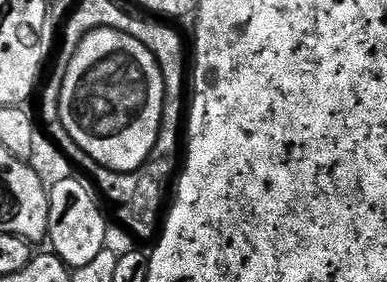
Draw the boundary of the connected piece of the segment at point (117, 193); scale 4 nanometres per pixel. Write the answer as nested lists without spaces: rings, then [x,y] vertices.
[[[155,145],[149,159],[140,167],[138,173],[118,173],[112,169],[99,169],[97,175],[99,175],[100,181],[99,185],[97,184],[97,189],[104,198],[107,196],[115,204],[116,219],[133,236],[150,242],[156,236],[157,226],[160,224],[161,214],[165,209],[163,196],[166,193],[168,196],[173,185],[173,178],[176,176],[180,165],[181,157],[171,157],[171,149],[163,149],[163,153],[159,153],[159,148]]]

